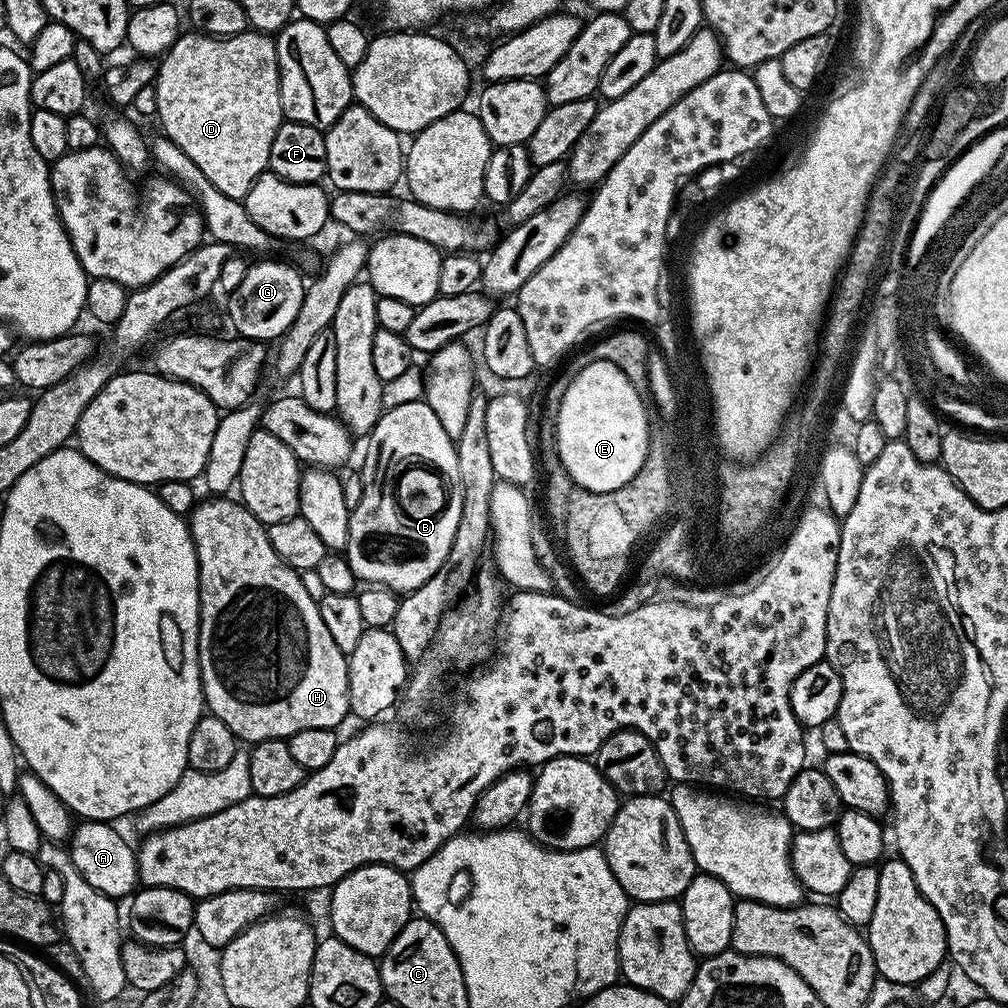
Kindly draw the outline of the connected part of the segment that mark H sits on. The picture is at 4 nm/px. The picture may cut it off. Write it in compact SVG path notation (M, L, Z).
M207 498L201 499L190 513L192 541L196 547L198 558L198 574L200 575L200 687L204 689L204 702L207 711L213 716L222 718L226 726L235 734L237 741L255 742L257 740L282 740L298 734L298 730L307 728L339 729L344 715L349 715L348 706L348 658L345 652L338 650L334 638L330 638L330 630L326 630L326 622L322 622L320 605L317 600L306 594L306 586L302 586L300 573L291 568L270 546L268 529L260 519L239 499Z

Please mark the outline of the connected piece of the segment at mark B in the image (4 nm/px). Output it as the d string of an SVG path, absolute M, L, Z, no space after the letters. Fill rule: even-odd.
M423 399L381 412L380 420L366 437L366 443L362 502L351 509L348 518L350 534L346 559L357 581L364 583L365 580L365 585L379 586L395 594L407 594L434 578L450 554L454 534L458 534L458 522L462 518L462 482L458 478L456 446L450 434L442 430L438 414L434 414Z

